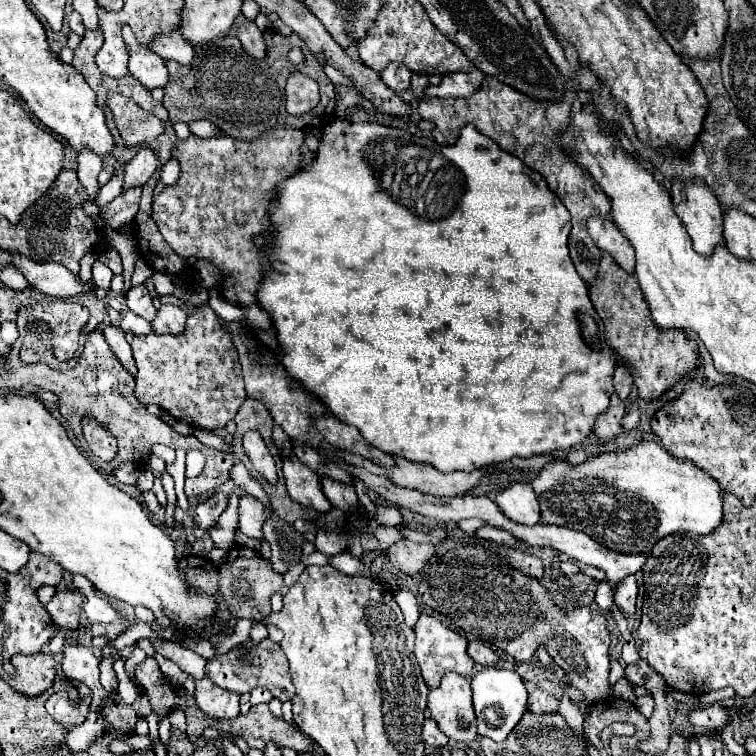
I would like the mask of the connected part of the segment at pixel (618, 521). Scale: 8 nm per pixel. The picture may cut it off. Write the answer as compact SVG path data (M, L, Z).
M640 440L638 444L626 450L614 450L592 456L590 460L578 466L556 458L552 460L552 464L548 464L548 468L542 468L530 480L530 484L540 502L544 524L582 530L596 542L626 554L648 552L658 540L674 532L690 532L702 536L714 532L724 522L724 490L716 484L716 480L712 480L712 476L708 476L690 460L672 456L654 440Z

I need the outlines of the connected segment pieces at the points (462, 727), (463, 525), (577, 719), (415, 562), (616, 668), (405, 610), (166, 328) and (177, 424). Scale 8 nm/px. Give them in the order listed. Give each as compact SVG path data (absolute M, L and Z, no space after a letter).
M446 674L438 688L430 688L428 708L440 730L454 742L470 744L478 738L468 678L460 674Z
M477 518L463 519L457 523L457 527L467 534L474 534L476 530L487 523Z
M566 696L560 700L560 714L564 716L564 720L568 722L568 726L570 726L574 732L580 732L580 728L582 728L582 724L584 724L584 716L582 716L580 708L578 708L574 702L570 702Z
M398 540L396 544L388 548L386 556L396 570L404 574L416 574L422 570L424 562L428 562L434 552L436 550L432 544L416 544L408 540Z
M610 660L610 676L608 676L608 684L610 684L610 692L614 688L614 684L624 678L624 668L616 662L616 660Z
M400 588L400 590L394 592L394 598L396 598L396 602L398 602L400 608L402 608L402 614L404 614L406 624L408 624L410 628L414 628L414 626L416 626L416 620L418 620L418 616L420 616L420 606L418 606L416 596L414 596L410 590Z
M166 304L158 310L158 314L152 322L152 328L154 328L156 334L180 334L180 332L184 332L186 318L188 316L182 308Z
M162 412L162 420L164 420L164 422L168 422L168 424L170 424L170 426L172 426L172 428L174 428L174 430L179 434L184 436L193 434L192 426L186 424L186 422L172 418L172 416L166 414L166 412Z

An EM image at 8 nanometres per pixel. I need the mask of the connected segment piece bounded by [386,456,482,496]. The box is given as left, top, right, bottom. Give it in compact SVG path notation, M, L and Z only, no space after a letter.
M394 456L396 466L386 468L390 480L404 488L414 488L432 496L464 496L468 494L482 478L480 470L474 472L450 472L444 474L432 464L410 462L402 456Z

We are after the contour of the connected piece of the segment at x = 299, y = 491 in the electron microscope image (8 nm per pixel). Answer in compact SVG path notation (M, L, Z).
M294 454L284 458L284 478L286 478L286 492L294 502L310 506L316 512L332 510L332 504L322 494L320 476L312 472L308 466L304 466Z

